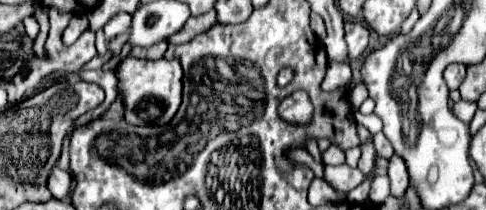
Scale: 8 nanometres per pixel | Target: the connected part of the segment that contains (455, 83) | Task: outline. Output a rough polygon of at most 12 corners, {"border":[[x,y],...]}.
{"border":[[452,63],[444,71],[448,89],[458,89],[466,77],[464,63]]}

